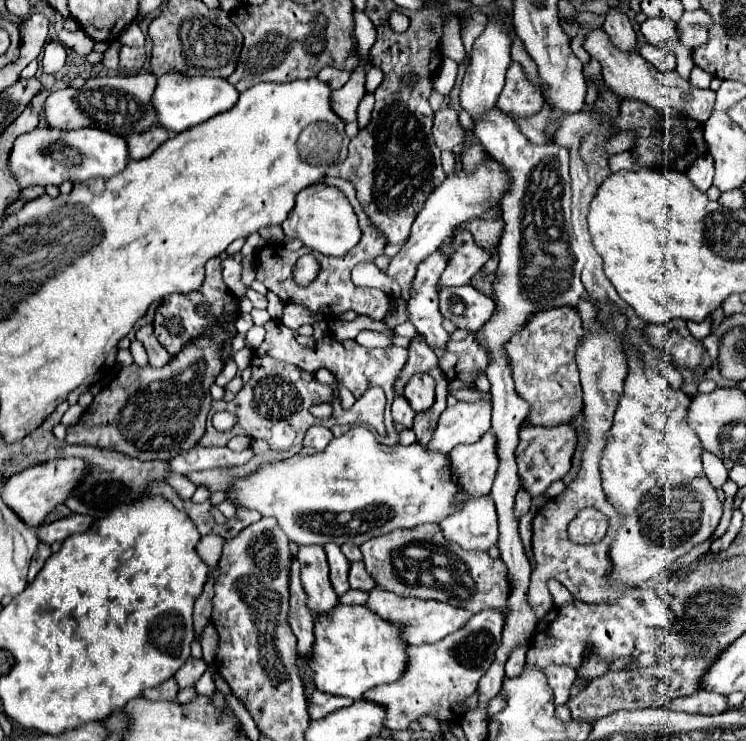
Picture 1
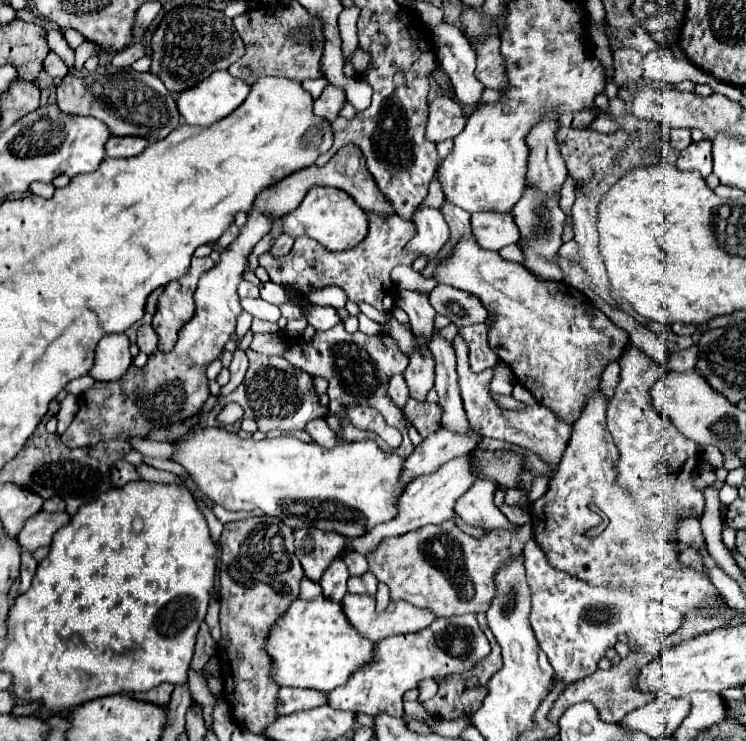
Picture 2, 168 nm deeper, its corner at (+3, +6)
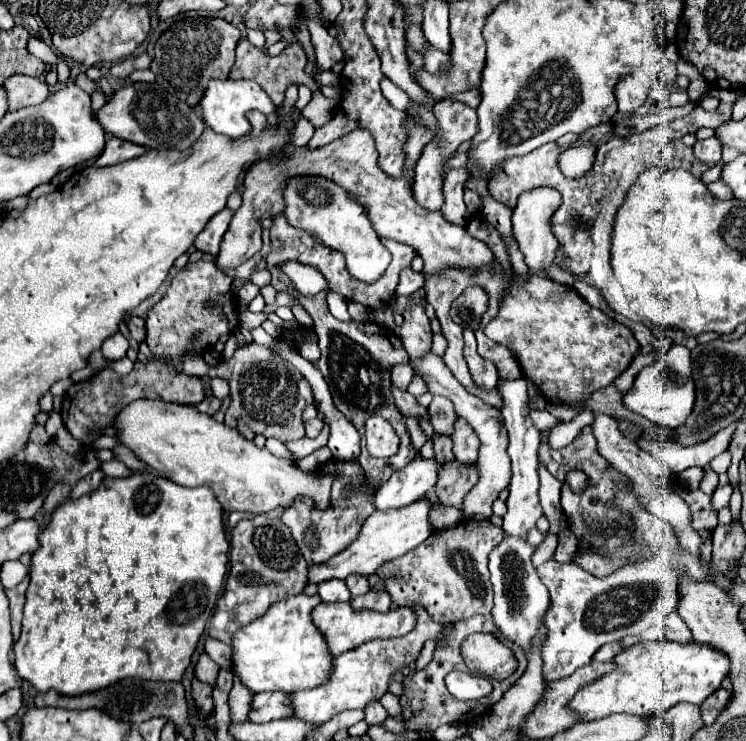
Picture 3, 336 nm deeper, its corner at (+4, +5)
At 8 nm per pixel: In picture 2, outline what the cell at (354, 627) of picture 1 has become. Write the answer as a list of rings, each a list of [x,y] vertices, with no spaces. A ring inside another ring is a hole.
[[[323,596],[313,600],[297,598],[289,610],[275,622],[265,644],[265,652],[271,660],[271,680],[277,686],[289,688],[311,688],[319,692],[329,692],[345,684],[349,672],[353,672],[361,662],[369,662],[369,650],[373,642],[361,638],[345,618],[341,604],[329,602]]]

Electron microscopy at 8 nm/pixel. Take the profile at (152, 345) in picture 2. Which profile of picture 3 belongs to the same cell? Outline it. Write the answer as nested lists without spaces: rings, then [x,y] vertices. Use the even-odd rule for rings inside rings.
[[[130,317],[130,319],[128,319],[128,329],[130,329],[130,335],[132,335],[138,343],[142,343],[142,341],[146,339],[144,319],[140,319],[140,317]]]

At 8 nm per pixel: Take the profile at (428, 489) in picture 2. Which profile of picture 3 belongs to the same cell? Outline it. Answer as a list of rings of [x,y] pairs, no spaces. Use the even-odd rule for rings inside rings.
[[[422,495],[418,503],[412,503],[408,507],[398,507],[396,511],[374,511],[362,525],[358,537],[340,553],[336,553],[332,559],[320,565],[308,567],[308,581],[310,583],[322,583],[326,579],[346,579],[352,573],[360,575],[372,575],[376,569],[388,561],[396,559],[410,549],[418,547],[428,535],[432,535],[432,523],[430,523],[430,509],[436,507],[436,501],[428,495]]]

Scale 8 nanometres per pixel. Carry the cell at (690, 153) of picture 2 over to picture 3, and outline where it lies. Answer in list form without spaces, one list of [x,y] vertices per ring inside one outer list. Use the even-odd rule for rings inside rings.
[[[710,137],[710,139],[702,139],[702,141],[696,141],[694,147],[694,157],[700,161],[700,163],[706,163],[706,165],[716,165],[722,161],[722,147],[720,147],[720,141],[716,137]]]

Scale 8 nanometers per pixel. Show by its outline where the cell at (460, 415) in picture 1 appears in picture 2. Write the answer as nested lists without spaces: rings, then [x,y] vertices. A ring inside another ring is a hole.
[[[441,426],[441,430],[437,434],[431,434],[429,438],[425,438],[413,450],[413,454],[405,460],[401,478],[399,478],[401,484],[409,484],[411,480],[415,480],[419,476],[433,474],[445,462],[471,452],[479,444],[479,440],[481,440],[481,436],[473,428],[469,434],[465,434],[465,438],[461,438],[461,434],[453,434],[453,432],[445,430],[445,426]]]

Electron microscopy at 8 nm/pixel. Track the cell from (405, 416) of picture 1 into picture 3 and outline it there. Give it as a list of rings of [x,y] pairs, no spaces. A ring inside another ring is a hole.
[[[396,365],[392,369],[392,385],[398,387],[400,391],[408,389],[408,383],[412,381],[412,377],[414,377],[412,365]]]

